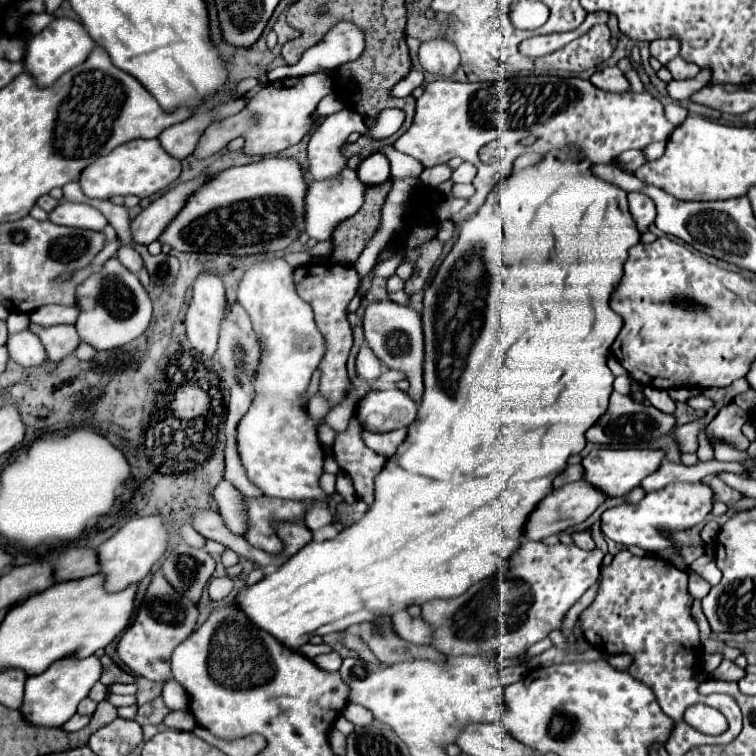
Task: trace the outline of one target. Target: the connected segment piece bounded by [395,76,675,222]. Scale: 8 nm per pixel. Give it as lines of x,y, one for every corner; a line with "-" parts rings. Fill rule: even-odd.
525,76
481,84
435,80
429,82
421,98
417,98
413,124
395,142
395,148
417,158
425,168
443,164
453,156
477,166
477,176
473,180
475,194
455,216
455,220
461,222
483,206
487,194
511,174
513,160
523,152
545,154
563,144
575,142
593,164
611,164
625,150
643,150
643,146
653,142
667,142
671,130
675,130
675,126
665,118
663,104
649,92
603,92
589,80
557,76
-
529,134
537,136
537,142
529,148
519,146
517,142
-
499,138
503,142
509,140
511,160
501,158
495,164
483,164
477,156
479,148
-
479,186
485,186
483,194
479,194

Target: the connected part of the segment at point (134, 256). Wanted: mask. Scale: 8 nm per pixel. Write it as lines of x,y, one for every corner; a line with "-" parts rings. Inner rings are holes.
121,246
117,252
119,262
123,262
123,266
127,266
133,274
137,274
143,268
143,260
141,256
131,248
131,246

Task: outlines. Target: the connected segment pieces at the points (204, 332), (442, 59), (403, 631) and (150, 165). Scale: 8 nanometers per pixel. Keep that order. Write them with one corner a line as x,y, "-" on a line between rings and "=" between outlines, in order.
199,274
193,284
193,298
185,318
187,338
197,352
213,356
217,350
225,306
227,298
223,282
213,274
=
433,38
421,44
419,62
431,74
449,76
459,66
459,52
453,42
445,38
=
399,612
393,616
391,626
399,638
411,644
429,644
431,628
421,618
411,618
409,612
=
157,138
153,140
135,140
135,142
125,142
123,146
115,148
111,154
97,158
87,170
83,170
79,184
83,188
83,194
89,198
99,198
99,200
109,200
113,196
151,196
163,188
167,188
181,172
181,162
171,158
163,146
159,144

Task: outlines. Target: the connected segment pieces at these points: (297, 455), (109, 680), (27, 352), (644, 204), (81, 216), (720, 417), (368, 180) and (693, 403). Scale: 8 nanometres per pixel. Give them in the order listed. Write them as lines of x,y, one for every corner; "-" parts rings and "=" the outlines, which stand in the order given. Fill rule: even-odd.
283,258
261,260
245,272
239,284
237,300
251,318
253,330
261,346
261,360
259,360
259,370
255,372
253,378
253,392
255,392
253,402
247,414
237,424
237,450
243,468
247,470
247,478
251,478
251,482
265,496
283,498
283,500
311,500
309,508
305,510
303,522
311,532
315,532
333,522
333,514
327,504
329,502
327,494
319,486
319,478
323,474
323,444
319,440
319,426
325,420
311,418
305,404
305,394
311,382
311,374
315,372
315,368
319,366
325,354
325,340
315,326
311,306
307,306
307,302
303,302
295,292
293,272
295,268
289,266
=
103,656
101,662
103,662
103,676
101,676
101,682
103,682
105,686
115,684
115,682
129,684
129,682
135,680
131,674
127,674
125,670
121,670
121,668
119,668
119,666
109,658
109,656
=
31,330
9,334
5,346
7,346
9,358
21,366
39,366
47,360
47,354
39,336
33,334
=
629,192
629,210
631,216
637,222
637,228
641,234
649,230
649,226
655,222
655,204
651,198
647,198
641,192
=
63,202
57,208
49,212
49,220
61,226
71,226
71,228
87,228
95,232
103,232
107,220
105,216
95,210
89,204
75,204
75,202
=
729,404
719,410
719,414
709,422
707,436
709,440
713,436
727,440
729,444
737,446
737,450
747,450
749,440
741,434
741,426
749,420
749,414
743,412
737,404
=
377,152
373,156
367,156
361,162
361,166
357,168
357,176
367,186
381,184
381,182
385,182
389,178
389,160
381,152
=
703,394
690,398
687,401
687,404
695,410
704,410
704,411
707,411
714,406
714,402
711,399
704,396

